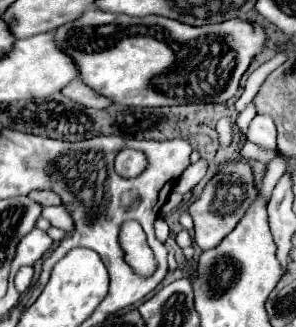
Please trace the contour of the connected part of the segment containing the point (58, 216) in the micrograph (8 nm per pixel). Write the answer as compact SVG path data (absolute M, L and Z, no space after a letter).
M50 206L50 208L44 208L44 210L42 210L42 216L44 216L54 228L64 230L66 234L70 234L70 232L74 230L74 222L70 220L70 214L66 212L64 206Z

